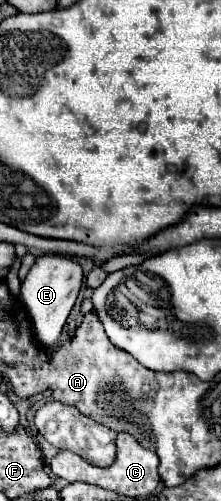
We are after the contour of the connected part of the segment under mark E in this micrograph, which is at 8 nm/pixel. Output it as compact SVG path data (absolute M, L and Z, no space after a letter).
M44 254L44 256L36 258L30 272L22 280L20 298L22 298L26 310L28 310L28 314L32 318L36 340L44 348L48 348L48 350L56 348L56 344L60 340L60 332L62 332L62 328L66 324L66 318L68 318L76 298L78 298L82 278L84 278L82 268L72 258L58 256L58 254Z

